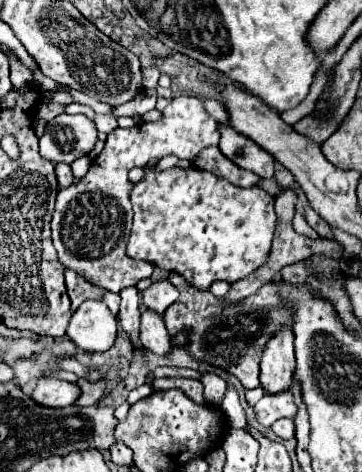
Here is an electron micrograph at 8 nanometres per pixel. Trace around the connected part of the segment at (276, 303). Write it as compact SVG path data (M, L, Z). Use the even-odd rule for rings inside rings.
M170 274L168 278L180 292L180 298L164 312L164 322L170 332L170 336L178 334L178 330L190 330L190 342L186 342L190 356L196 362L226 370L228 374L236 376L240 384L250 390L258 388L260 380L260 358L266 342L270 340L270 334L282 322L292 328L290 310L282 306L282 298L278 298L278 284L270 282L262 286L254 296L244 298L242 302L228 304L224 298L216 298L212 292L206 290L194 290L180 274ZM228 308L234 308L234 312L226 312Z

